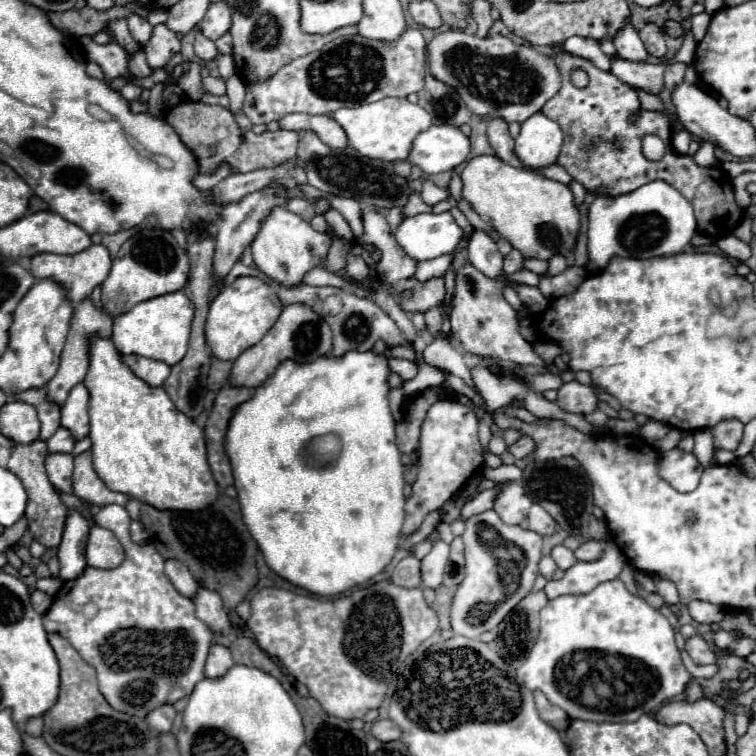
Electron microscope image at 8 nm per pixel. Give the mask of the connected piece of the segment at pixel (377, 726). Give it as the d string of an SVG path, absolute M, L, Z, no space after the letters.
M377 720L371 724L369 734L381 742L391 742L391 740L399 740L401 730L391 720Z

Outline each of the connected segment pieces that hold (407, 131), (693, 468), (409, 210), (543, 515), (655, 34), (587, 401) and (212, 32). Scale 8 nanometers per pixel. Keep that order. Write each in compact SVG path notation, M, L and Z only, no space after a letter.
M383 98L379 102L357 108L341 108L331 116L345 130L351 148L355 148L359 154L365 154L365 158L377 158L383 162L407 160L413 138L417 138L421 130L427 130L433 124L429 112L419 104L411 104L407 98Z
M673 448L659 458L659 474L677 492L693 492L699 486L703 468L691 452Z
M413 194L405 206L405 216L417 216L421 212L431 212L431 206L421 200L421 194Z
M533 504L531 510L529 510L529 516L527 516L527 528L541 534L541 536L551 536L555 532L555 522L551 518L549 512L545 512L541 506Z
M647 22L641 30L639 30L639 38L643 40L647 52L651 56L657 56L657 58L663 58L665 52L667 52L667 46L665 46L665 34L659 26Z
M577 380L565 382L559 388L559 398L557 404L565 412L575 412L575 414L589 414L597 408L597 394L593 392L591 386L579 384Z
M215 2L209 6L203 22L201 22L201 34L209 40L221 38L231 28L231 12L225 2Z

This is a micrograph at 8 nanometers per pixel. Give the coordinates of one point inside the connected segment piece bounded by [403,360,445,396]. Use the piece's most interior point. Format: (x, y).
(428, 377)

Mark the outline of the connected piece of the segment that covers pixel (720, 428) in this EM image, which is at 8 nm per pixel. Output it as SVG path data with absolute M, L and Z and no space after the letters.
M735 418L723 420L717 426L713 426L711 434L713 434L715 450L736 450L743 436L743 426L743 423Z

